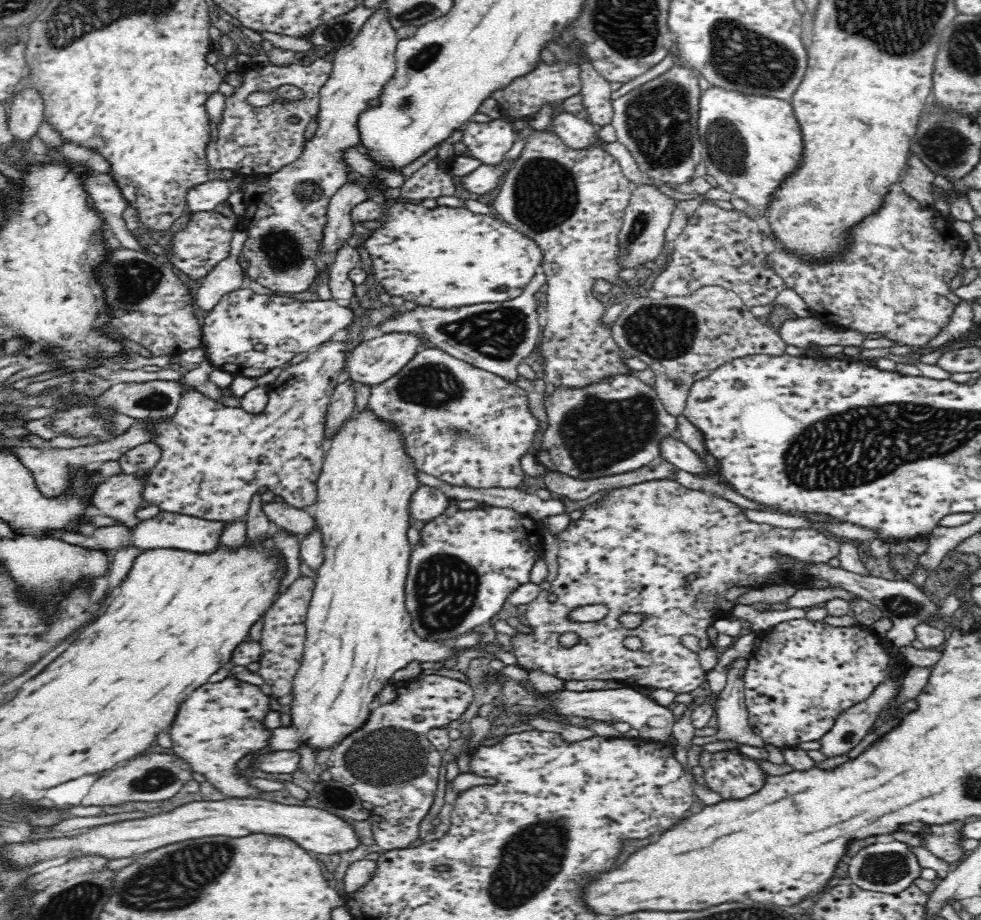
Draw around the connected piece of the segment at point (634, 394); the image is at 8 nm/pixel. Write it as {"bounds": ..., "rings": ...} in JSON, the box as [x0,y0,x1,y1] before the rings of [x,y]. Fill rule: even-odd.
{"bounds":[536,374,677,478],"rings":[[[612,374],[582,388],[554,386],[550,394],[543,394],[547,427],[539,432],[540,448],[536,459],[547,470],[563,472],[574,478],[600,478],[630,472],[646,466],[660,455],[658,440],[677,434],[676,417],[664,409],[654,386],[642,382],[636,374]]]}

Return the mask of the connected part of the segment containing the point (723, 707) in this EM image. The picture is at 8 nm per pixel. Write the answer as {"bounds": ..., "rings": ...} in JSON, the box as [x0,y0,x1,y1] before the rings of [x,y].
{"bounds":[691,657,764,746],"rings":[[[738,657],[724,667],[726,685],[720,692],[715,707],[719,729],[712,736],[695,735],[691,738],[692,744],[702,745],[715,740],[732,738],[737,744],[764,746],[763,738],[754,732],[749,724],[743,680],[747,664],[748,658]]]}

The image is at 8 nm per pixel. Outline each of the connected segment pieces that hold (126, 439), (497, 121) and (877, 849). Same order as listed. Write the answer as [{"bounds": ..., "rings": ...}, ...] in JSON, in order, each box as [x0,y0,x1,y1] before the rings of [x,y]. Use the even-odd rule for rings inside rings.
[{"bounds":[12,416,172,498],"rings":[[[172,416],[142,418],[145,424],[134,422],[126,432],[108,442],[74,448],[52,448],[52,450],[48,450],[48,448],[32,448],[32,446],[16,446],[12,450],[14,450],[14,454],[18,454],[20,462],[32,472],[38,490],[46,498],[56,498],[56,496],[62,496],[64,492],[68,492],[68,488],[72,488],[72,480],[76,471],[82,472],[85,469],[96,470],[106,460],[118,460],[123,454],[128,452],[128,449],[152,441],[153,436],[156,434],[155,426],[157,424],[169,423],[171,418]]]},{"bounds":[456,115,518,165],"rings":[[[498,115],[491,122],[467,122],[456,131],[462,133],[458,153],[478,159],[482,165],[497,165],[505,160],[506,152],[518,138],[513,126]]]},{"bounds":[844,841,924,895],"rings":[[[900,841],[878,842],[862,846],[856,854],[844,860],[848,864],[849,881],[864,890],[897,895],[914,885],[914,880],[920,878],[921,871],[924,869],[918,862],[919,858],[916,858],[913,848]]]}]

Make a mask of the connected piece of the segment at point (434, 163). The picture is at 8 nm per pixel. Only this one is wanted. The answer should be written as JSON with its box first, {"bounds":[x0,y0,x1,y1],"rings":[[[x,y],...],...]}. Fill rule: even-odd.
{"bounds":[400,157,457,201],"rings":[[[437,157],[430,159],[400,186],[401,199],[424,201],[439,196],[452,196],[457,192],[457,187],[456,180],[451,180],[449,174],[450,171],[444,161],[438,160]]]}

